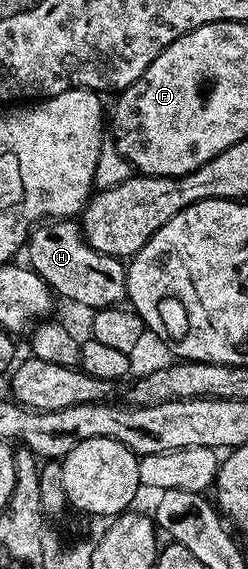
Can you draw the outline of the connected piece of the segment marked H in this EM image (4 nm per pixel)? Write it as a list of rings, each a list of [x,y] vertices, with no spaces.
[[[50,218],[33,225],[28,232],[29,248],[29,267],[59,297],[67,296],[89,310],[108,308],[126,300],[127,265],[119,257],[98,252],[91,244],[87,244],[77,219]]]

